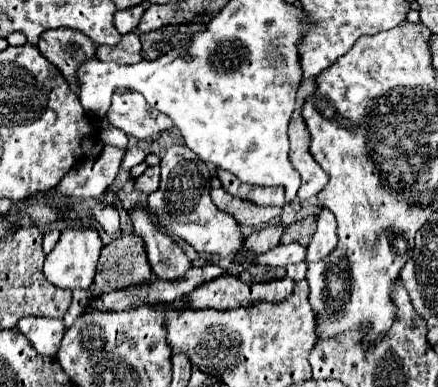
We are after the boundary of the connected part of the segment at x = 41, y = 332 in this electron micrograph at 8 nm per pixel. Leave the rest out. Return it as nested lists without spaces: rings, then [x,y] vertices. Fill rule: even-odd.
[[[25,317],[17,323],[17,329],[31,341],[39,355],[55,357],[59,343],[65,333],[65,325],[61,319],[45,319],[45,317]]]

